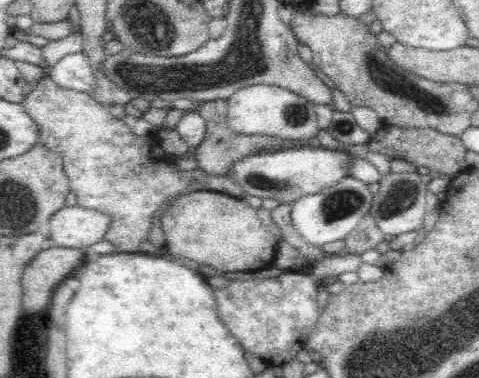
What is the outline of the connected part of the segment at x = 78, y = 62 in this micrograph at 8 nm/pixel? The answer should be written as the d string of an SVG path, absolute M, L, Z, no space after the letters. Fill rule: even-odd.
M84 52L71 53L62 57L56 65L51 67L49 76L62 88L87 94L96 87L92 66Z

